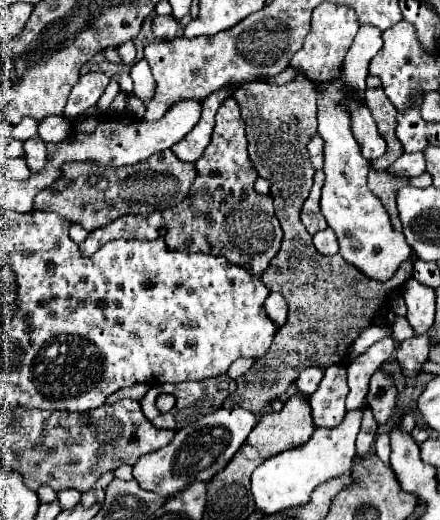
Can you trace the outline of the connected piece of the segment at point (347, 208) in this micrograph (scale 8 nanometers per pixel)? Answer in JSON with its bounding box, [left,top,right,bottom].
[317,27,411,281]

